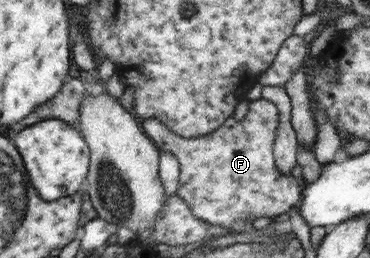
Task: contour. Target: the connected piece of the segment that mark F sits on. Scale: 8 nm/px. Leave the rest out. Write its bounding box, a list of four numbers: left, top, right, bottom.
[141,98,301,233]

